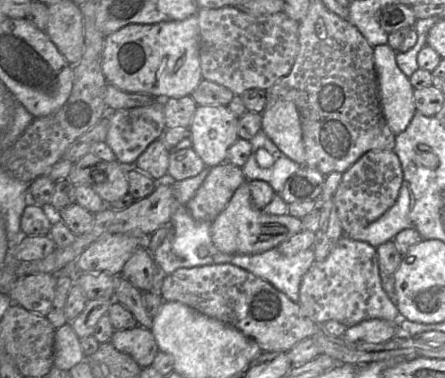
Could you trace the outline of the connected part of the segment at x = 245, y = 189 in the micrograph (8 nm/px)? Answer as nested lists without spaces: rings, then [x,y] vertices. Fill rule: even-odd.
[[[249,181],[235,191],[225,209],[212,222],[210,235],[215,247],[226,254],[256,254],[276,248],[281,242],[303,230],[300,218],[287,215],[268,215],[254,207]]]

